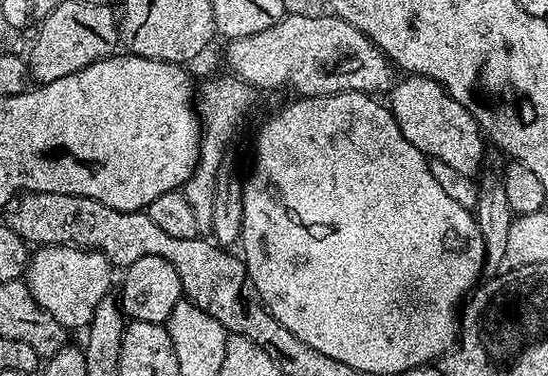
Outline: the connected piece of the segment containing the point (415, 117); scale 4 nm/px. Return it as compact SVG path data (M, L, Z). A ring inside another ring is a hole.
M420 74L403 76L389 91L389 109L397 120L405 140L413 144L428 159L445 160L452 168L462 174L478 175L485 166L483 142L485 135L479 129L475 118L464 106L457 104L453 96L439 82Z

